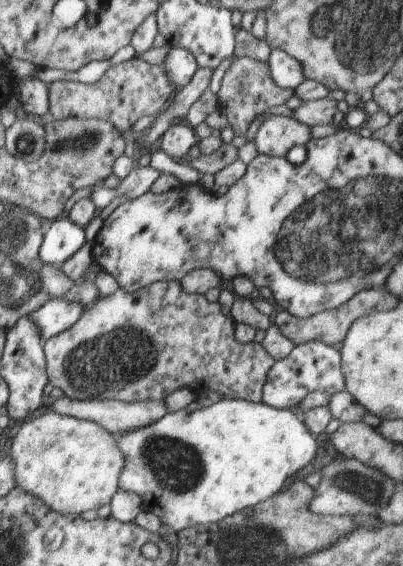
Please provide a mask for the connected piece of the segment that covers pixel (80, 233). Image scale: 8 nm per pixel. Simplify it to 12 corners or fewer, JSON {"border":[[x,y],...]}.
{"border":[[54,220],[41,260],[61,267],[87,242],[84,229]]}

